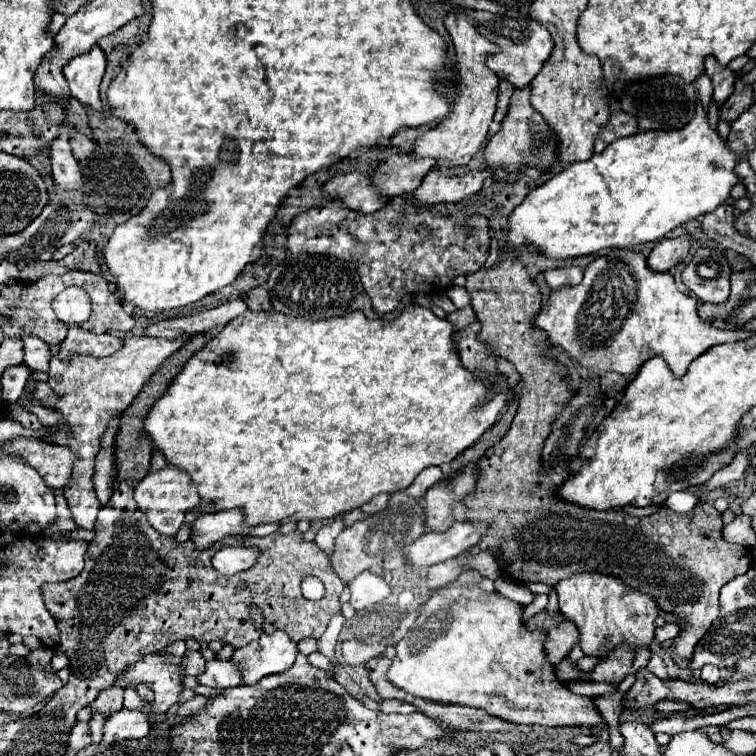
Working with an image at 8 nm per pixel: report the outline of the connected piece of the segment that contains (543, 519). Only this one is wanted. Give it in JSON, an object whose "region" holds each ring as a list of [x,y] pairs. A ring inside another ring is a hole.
{"region":[[[510,259],[510,261],[494,265],[492,269],[480,269],[476,273],[470,273],[466,277],[466,291],[472,297],[472,307],[482,325],[478,339],[488,347],[488,351],[494,357],[508,359],[516,367],[516,371],[522,377],[522,393],[520,393],[520,407],[512,421],[510,431],[502,437],[500,443],[488,449],[486,455],[478,461],[476,489],[472,495],[464,497],[462,501],[466,505],[466,519],[470,523],[488,525],[488,531],[484,533],[480,543],[464,551],[462,557],[472,555],[472,553],[476,555],[480,551],[490,551],[500,563],[502,577],[516,581],[520,585],[530,585],[530,583],[556,585],[556,581],[568,579],[574,573],[584,573],[584,571],[612,575],[616,579],[622,579],[630,589],[650,595],[664,613],[672,613],[678,619],[686,621],[686,625],[680,625],[680,633],[672,641],[672,651],[680,659],[690,661],[696,643],[702,639],[702,635],[712,625],[712,621],[720,615],[720,609],[718,609],[720,607],[720,601],[718,601],[720,587],[728,583],[732,577],[744,575],[754,563],[750,549],[742,545],[726,543],[722,539],[724,523],[720,519],[720,513],[714,509],[710,501],[696,505],[686,515],[680,515],[680,513],[674,513],[662,507],[654,515],[632,517],[624,511],[582,509],[578,505],[572,505],[572,503],[566,503],[554,497],[554,489],[560,483],[564,483],[564,479],[568,479],[568,471],[562,467],[542,469],[542,463],[540,463],[542,447],[544,447],[546,437],[552,433],[552,423],[558,419],[566,403],[572,401],[576,391],[570,385],[568,369],[546,353],[546,349],[550,347],[546,333],[530,325],[534,323],[536,315],[542,309],[540,289],[534,283],[534,279],[530,279],[524,265],[516,259]]]}

